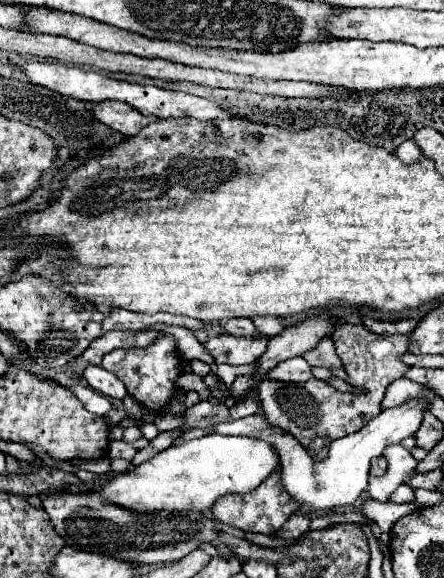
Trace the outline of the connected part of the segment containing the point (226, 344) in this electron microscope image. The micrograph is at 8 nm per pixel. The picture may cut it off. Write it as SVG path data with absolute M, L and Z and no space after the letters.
M223 334L223 336L211 338L205 344L205 348L215 358L217 364L241 366L241 364L255 362L265 352L267 344L269 344L269 336L263 336L263 334L261 338L239 338L239 336Z

